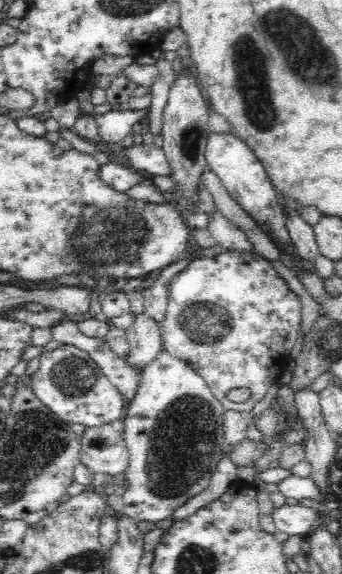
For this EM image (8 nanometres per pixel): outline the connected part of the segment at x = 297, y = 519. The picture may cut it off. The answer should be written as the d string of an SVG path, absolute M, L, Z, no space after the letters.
M286 503L274 509L273 519L279 532L284 532L288 536L307 536L317 519L317 512L300 504Z

